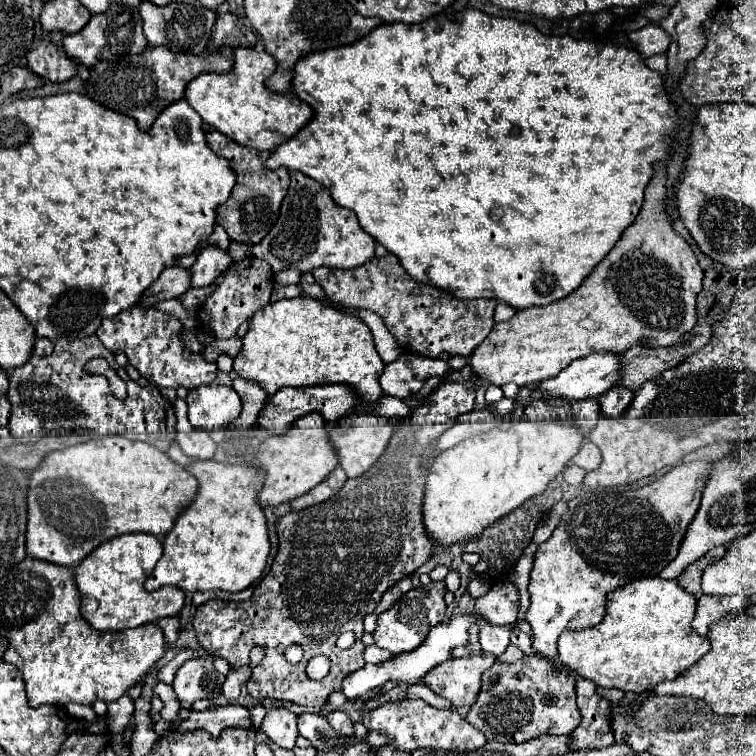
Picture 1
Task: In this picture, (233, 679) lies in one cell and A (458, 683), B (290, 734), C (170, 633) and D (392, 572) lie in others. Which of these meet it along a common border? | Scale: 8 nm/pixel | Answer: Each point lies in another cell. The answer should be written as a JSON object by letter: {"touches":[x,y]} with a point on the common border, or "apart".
{"A":"apart","B":"apart","C":"apart","D":{"touches":[241,666]}}

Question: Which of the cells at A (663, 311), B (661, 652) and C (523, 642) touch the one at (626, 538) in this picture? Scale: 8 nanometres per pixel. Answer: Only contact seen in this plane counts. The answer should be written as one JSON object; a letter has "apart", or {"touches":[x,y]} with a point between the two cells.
{"A":"apart","B":{"touches":[604,611]},"C":{"touches":[538,650]}}

